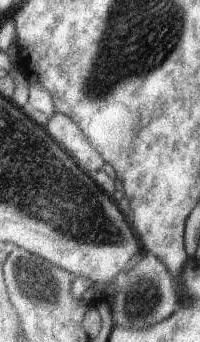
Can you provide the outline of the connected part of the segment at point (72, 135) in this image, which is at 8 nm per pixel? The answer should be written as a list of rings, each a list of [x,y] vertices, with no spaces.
[[[54,113],[49,116],[49,121],[44,127],[84,172],[90,173],[102,169],[105,160],[69,116]]]

